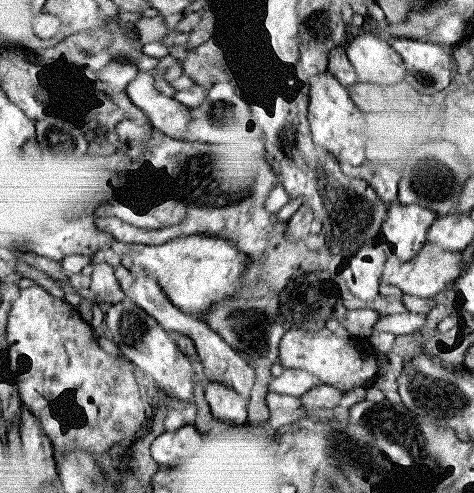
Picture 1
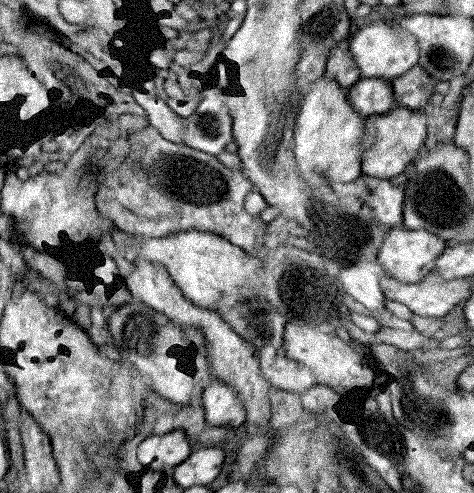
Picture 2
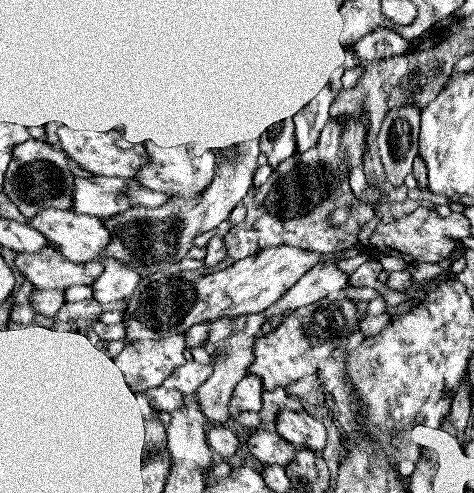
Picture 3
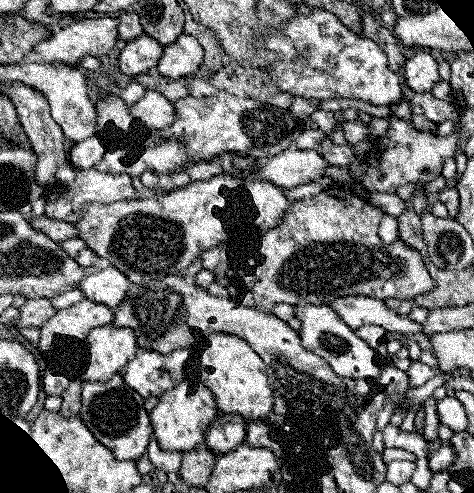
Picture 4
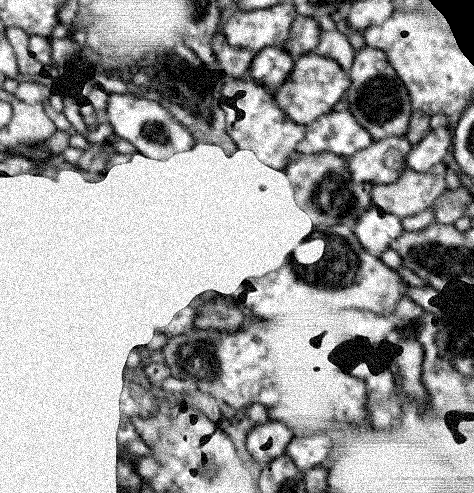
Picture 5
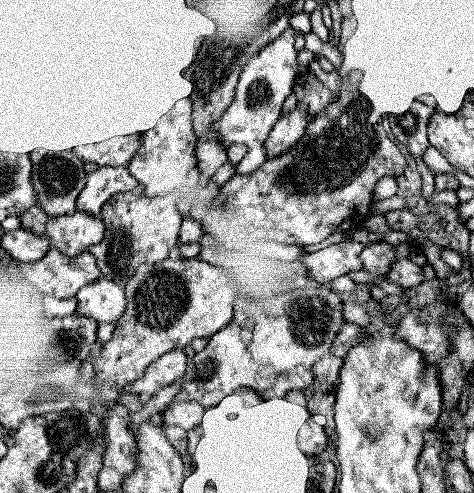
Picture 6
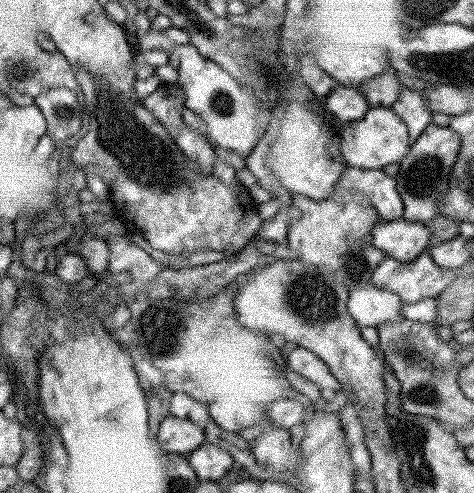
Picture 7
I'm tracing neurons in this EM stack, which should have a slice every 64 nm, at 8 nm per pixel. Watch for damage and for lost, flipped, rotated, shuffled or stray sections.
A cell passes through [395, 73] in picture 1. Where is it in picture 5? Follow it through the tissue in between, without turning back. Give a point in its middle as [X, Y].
[252, 30]

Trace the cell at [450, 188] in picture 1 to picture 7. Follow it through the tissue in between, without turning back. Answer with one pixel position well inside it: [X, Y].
[424, 177]

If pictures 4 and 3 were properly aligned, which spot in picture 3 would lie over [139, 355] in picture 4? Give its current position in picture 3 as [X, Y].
[103, 217]

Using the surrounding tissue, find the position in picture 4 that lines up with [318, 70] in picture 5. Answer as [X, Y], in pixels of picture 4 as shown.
[181, 432]

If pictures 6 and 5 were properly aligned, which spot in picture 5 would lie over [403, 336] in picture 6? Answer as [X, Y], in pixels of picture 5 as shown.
[132, 398]

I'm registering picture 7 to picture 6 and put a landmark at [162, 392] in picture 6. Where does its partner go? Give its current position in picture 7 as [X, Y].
[313, 390]

